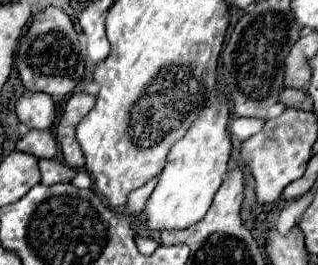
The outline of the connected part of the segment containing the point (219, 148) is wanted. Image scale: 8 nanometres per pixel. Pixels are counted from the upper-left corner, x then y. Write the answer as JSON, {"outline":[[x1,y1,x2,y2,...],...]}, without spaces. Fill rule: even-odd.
{"outline":[[221,92,215,100,207,102,193,126,185,132,181,140,175,142,167,156,167,164,159,176,159,184,155,186,151,198,145,206,145,226,153,230,183,230,195,222,199,222,209,210,215,192,223,182,223,174,227,172,231,138,227,132,229,122,229,104,227,96]]}

